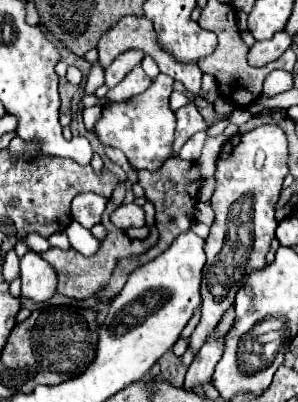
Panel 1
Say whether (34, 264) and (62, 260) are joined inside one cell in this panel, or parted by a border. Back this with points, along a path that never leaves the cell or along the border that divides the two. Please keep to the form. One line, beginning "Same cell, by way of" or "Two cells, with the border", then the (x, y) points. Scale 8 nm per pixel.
Two cells, with the border (40, 254), (40, 257), (42, 257), (44, 261), (47, 261), (56, 270), (57, 292)

